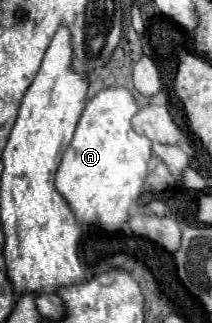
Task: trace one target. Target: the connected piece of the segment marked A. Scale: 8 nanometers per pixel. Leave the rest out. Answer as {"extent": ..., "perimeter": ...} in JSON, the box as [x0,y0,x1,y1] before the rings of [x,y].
{"extent":[56,61,191,232],"perimeter":[[[110,61],[102,67],[99,71],[97,79],[93,79],[88,88],[88,98],[92,98],[88,104],[86,104],[86,108],[84,108],[84,112],[82,112],[82,116],[80,116],[80,122],[78,122],[78,126],[76,126],[76,132],[74,132],[74,138],[72,138],[72,142],[70,142],[70,146],[68,146],[68,150],[64,152],[64,156],[62,156],[62,162],[60,162],[60,166],[58,166],[58,172],[56,172],[56,188],[58,188],[58,192],[66,198],[66,202],[70,204],[70,208],[72,208],[72,212],[76,214],[76,218],[78,218],[78,222],[80,224],[86,224],[86,226],[100,226],[102,230],[106,230],[106,232],[116,232],[116,230],[120,230],[124,224],[126,224],[126,220],[128,220],[128,216],[130,216],[130,208],[138,202],[138,198],[140,198],[140,192],[142,192],[142,186],[144,186],[144,180],[146,180],[146,174],[148,174],[148,162],[150,162],[150,156],[152,156],[152,147],[155,150],[155,154],[161,154],[161,157],[164,157],[164,162],[169,168],[171,174],[174,178],[174,184],[177,185],[177,182],[180,181],[182,177],[182,172],[185,168],[189,166],[189,159],[191,155],[191,151],[182,151],[180,148],[175,146],[163,145],[160,143],[152,143],[146,136],[140,136],[140,134],[136,134],[134,130],[132,130],[132,116],[138,112],[138,104],[136,104],[136,100],[134,100],[134,96],[132,96],[132,92],[130,90],[126,90],[126,88],[104,88],[104,84],[102,84],[102,74],[104,74],[104,68],[110,64]]]}

